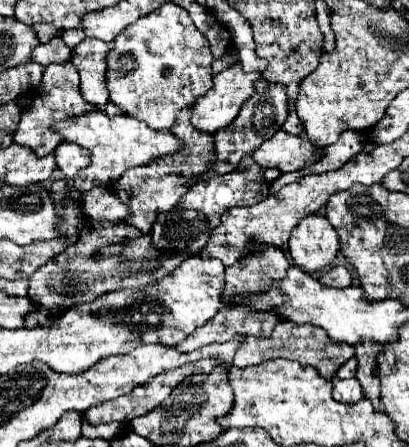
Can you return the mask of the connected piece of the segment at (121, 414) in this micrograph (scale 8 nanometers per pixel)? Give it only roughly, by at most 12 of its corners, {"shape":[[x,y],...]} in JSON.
{"shape":[[199,361],[153,377],[135,391],[87,409],[89,425],[131,421],[169,397],[191,373],[219,361]]}

